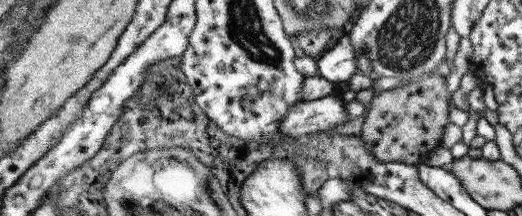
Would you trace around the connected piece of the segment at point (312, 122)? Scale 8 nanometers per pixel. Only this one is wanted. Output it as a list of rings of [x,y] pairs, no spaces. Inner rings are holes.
[[[335,94],[315,101],[298,102],[280,124],[284,137],[306,137],[310,133],[328,131],[348,121],[348,102]]]

